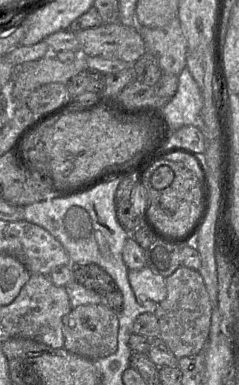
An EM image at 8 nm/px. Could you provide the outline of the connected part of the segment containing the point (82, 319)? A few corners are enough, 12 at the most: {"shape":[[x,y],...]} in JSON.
{"shape":[[105,303],[64,316],[64,348],[97,360],[117,350],[118,314]]}

